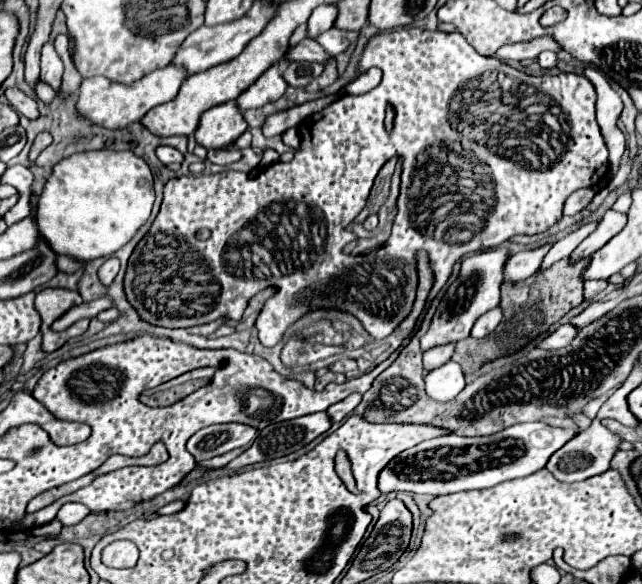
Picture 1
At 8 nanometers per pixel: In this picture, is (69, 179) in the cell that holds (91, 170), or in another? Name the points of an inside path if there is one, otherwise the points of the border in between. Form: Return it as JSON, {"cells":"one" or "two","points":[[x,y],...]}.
{"cells":"one","points":[[90,173]]}

